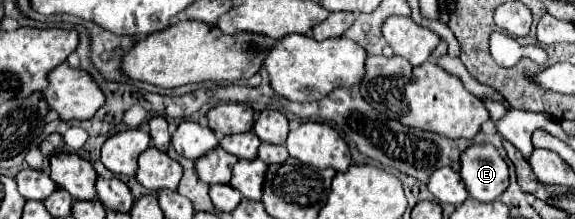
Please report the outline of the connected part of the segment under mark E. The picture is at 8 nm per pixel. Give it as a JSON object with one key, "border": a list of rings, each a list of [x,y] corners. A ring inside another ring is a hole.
{"border":[[[475,143],[463,151],[459,173],[469,195],[477,201],[495,201],[509,183],[507,163],[489,143]]]}

